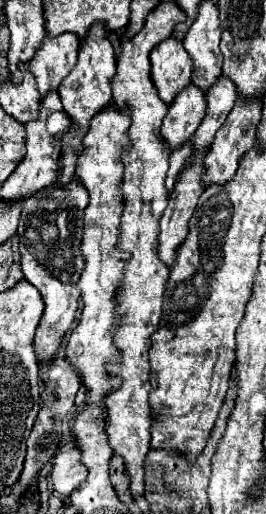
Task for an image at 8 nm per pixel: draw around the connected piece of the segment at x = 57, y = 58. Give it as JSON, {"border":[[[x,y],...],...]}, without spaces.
{"border":[[[64,32],[56,38],[46,34],[42,38],[34,58],[28,62],[28,68],[32,68],[42,96],[50,90],[56,90],[60,80],[72,70],[76,64],[78,44],[80,40],[72,32]]]}

